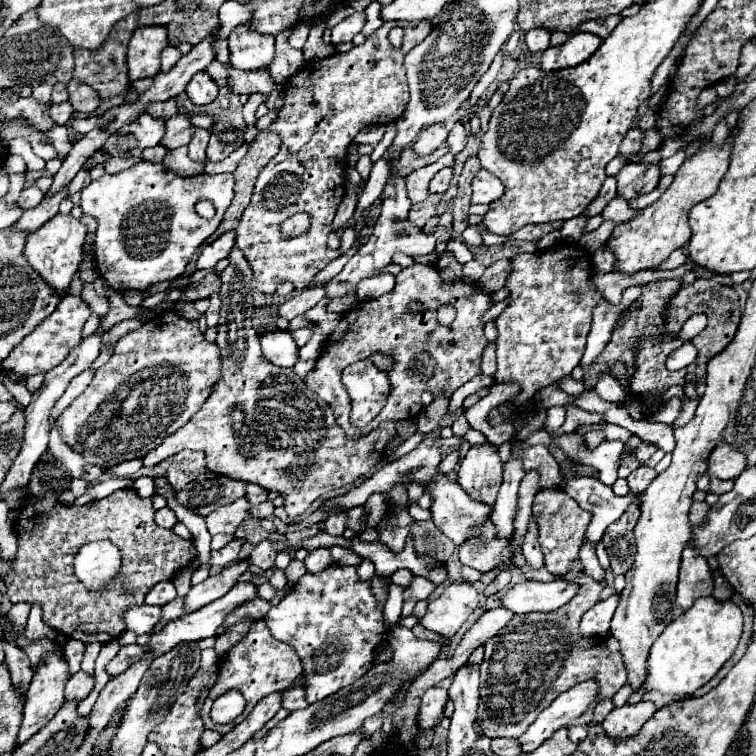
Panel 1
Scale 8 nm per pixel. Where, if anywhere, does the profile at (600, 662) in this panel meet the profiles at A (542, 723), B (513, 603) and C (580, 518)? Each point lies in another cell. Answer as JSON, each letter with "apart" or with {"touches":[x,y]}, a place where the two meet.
{"A":{"touches":[558,696]},"B":{"touches":[561,606]},"C":{"touches":[569,568]}}

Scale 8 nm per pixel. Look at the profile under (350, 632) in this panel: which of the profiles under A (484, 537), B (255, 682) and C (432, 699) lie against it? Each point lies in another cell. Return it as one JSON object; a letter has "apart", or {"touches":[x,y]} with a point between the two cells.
{"A":"apart","B":{"touches":[285,643]},"C":"apart"}

